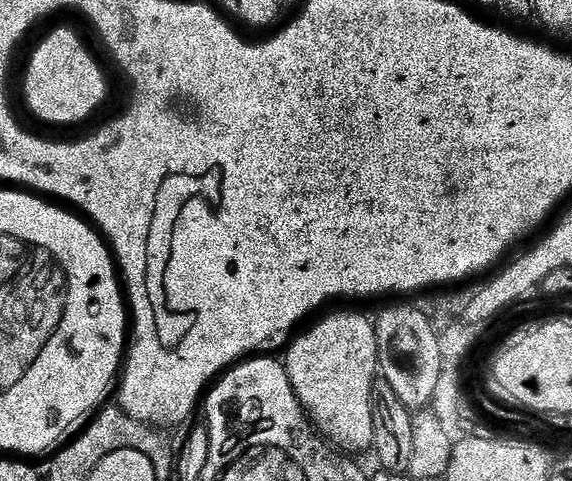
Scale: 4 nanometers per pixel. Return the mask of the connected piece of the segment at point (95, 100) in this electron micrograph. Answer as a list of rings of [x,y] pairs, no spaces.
[[[53,32],[37,49],[33,52],[33,57],[30,58],[29,64],[33,69],[29,72],[29,108],[41,120],[46,120],[49,124],[77,124],[80,120],[85,120],[101,103],[105,100],[105,76],[101,73],[101,68],[97,65],[95,57],[89,53],[89,48],[76,36],[73,32]]]

